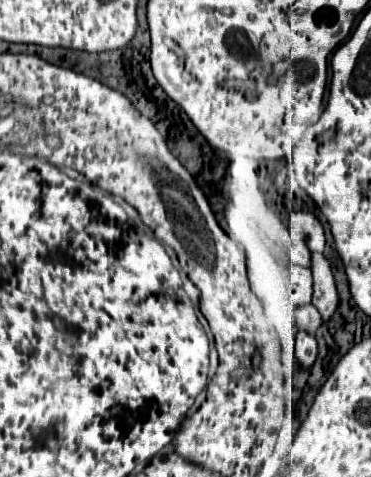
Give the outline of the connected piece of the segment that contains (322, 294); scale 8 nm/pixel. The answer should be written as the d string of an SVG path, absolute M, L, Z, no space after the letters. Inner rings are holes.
M313 253L313 305L321 313L323 321L329 321L337 311L339 297L329 261L321 253Z

